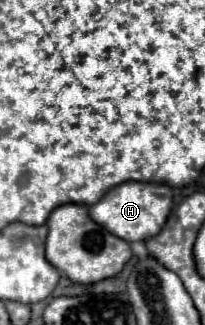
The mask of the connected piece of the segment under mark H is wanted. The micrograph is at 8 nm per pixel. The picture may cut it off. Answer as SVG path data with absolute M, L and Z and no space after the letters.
M124 182L108 190L102 200L90 206L90 218L126 242L150 240L152 236L156 236L156 232L160 232L164 220L168 220L172 204L174 204L174 188L168 184Z

